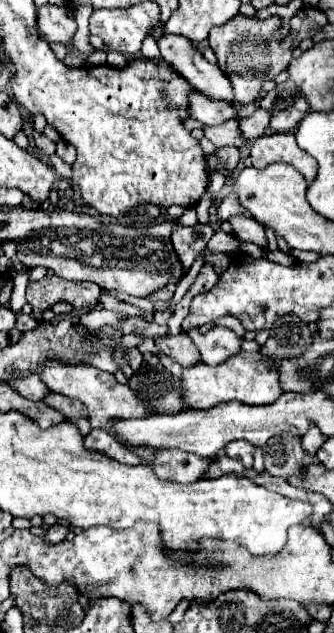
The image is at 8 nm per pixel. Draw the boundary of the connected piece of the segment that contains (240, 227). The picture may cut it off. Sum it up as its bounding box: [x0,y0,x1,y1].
[228,216,266,248]

